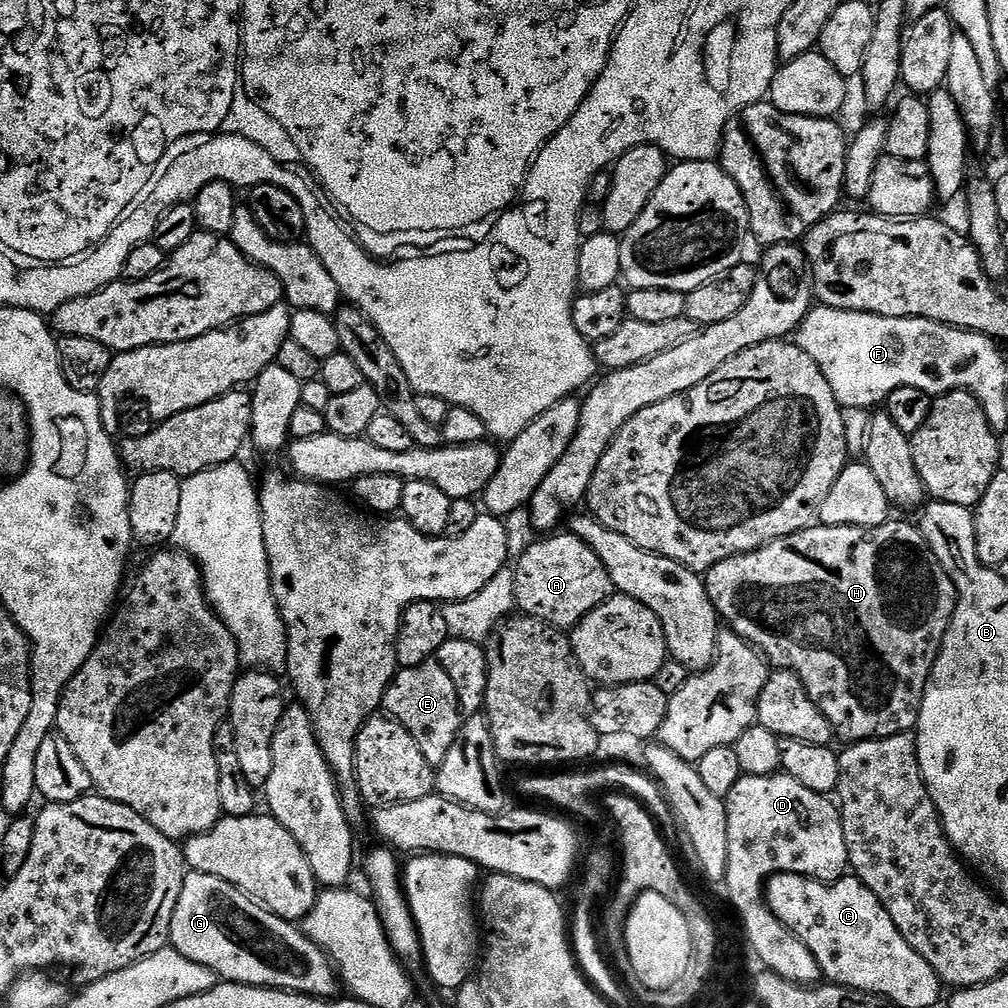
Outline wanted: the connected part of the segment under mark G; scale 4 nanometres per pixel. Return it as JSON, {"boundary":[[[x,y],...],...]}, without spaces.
{"boundary":[[[189,871],[185,875],[178,906],[174,906],[170,944],[190,962],[210,966],[216,977],[230,984],[278,988],[321,998],[335,997],[342,988],[332,961],[305,936],[303,927],[283,920],[241,888],[210,874]]]}

